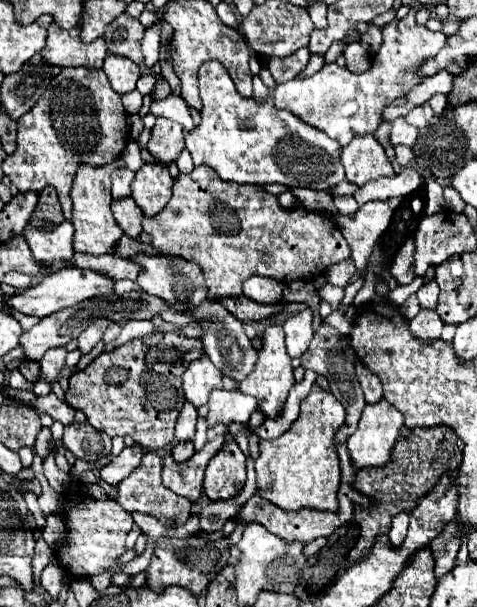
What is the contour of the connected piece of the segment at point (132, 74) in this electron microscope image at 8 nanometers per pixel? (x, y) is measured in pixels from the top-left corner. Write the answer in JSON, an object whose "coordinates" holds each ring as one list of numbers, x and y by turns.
{"coordinates":[[107,54,105,64,103,64,103,72,107,74,107,78,111,82,111,88,119,94,135,90,135,82,141,76,139,66,133,60,121,58,115,54]]}

